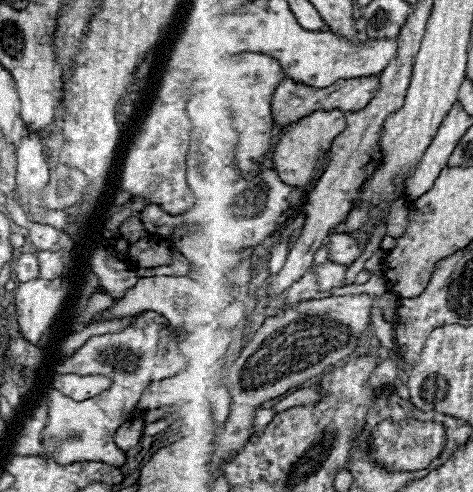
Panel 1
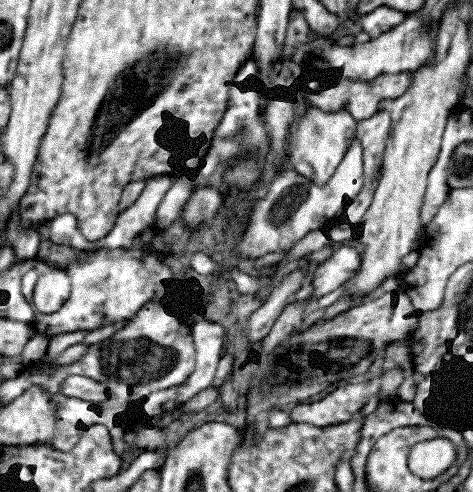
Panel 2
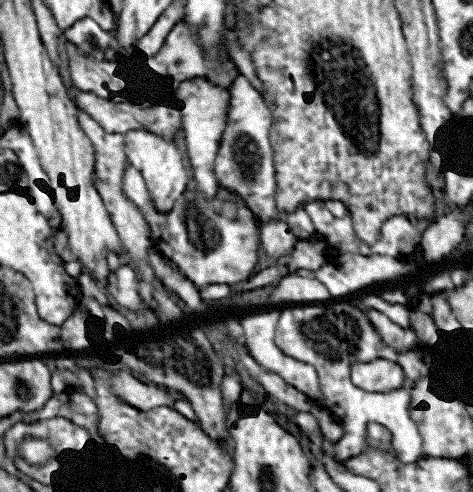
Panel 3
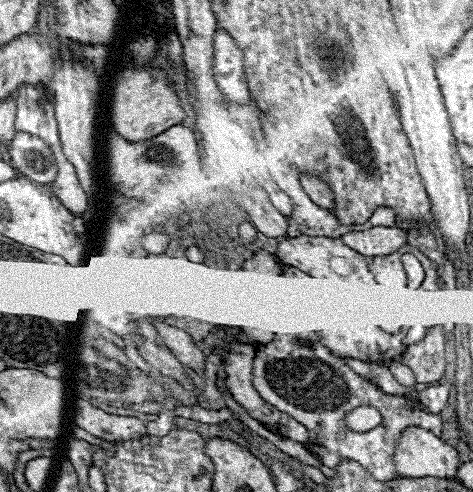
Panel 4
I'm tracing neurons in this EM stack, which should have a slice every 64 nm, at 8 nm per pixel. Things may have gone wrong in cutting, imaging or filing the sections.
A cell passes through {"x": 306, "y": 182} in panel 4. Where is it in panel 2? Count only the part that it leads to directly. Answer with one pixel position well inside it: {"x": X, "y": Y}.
{"x": 131, "y": 194}

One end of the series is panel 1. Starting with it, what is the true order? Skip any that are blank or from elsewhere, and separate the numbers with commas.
1, 3, 2, 4

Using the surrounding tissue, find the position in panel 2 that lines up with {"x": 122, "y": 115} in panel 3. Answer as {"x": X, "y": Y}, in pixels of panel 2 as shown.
{"x": 354, "y": 101}

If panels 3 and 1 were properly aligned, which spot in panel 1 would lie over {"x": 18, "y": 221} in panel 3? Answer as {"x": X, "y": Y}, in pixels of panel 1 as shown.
{"x": 453, "y": 199}

